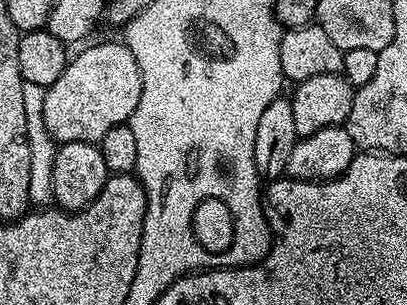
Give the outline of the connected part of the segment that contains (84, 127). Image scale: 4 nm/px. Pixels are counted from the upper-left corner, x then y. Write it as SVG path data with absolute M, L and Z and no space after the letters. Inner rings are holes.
M124 42L97 43L66 62L59 81L45 88L43 122L52 140L100 144L107 129L132 120L141 96L141 70Z

